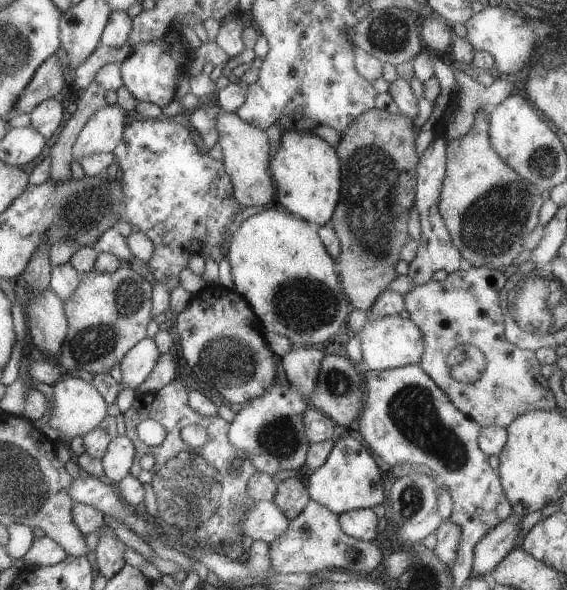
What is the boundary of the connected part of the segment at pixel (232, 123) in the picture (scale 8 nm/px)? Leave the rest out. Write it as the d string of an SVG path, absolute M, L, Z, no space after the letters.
M220 109L217 118L219 132L218 144L222 147L223 165L231 178L234 194L238 204L243 207L251 205L269 206L275 200L275 183L270 170L269 138L265 130L253 127L243 121L236 113L227 113Z

